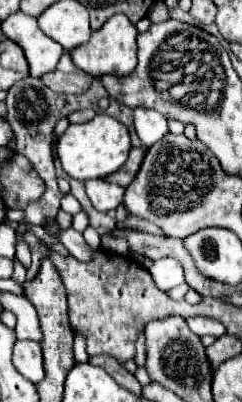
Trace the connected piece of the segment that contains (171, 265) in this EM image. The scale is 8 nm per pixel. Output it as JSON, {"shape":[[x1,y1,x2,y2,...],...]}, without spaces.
{"shape":[[162,257,162,259,154,261,154,265,150,267,150,275,160,291,168,291,168,289,184,283,182,265,172,257]]}

